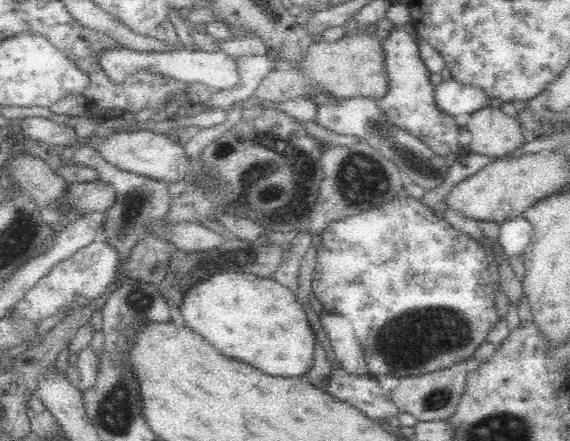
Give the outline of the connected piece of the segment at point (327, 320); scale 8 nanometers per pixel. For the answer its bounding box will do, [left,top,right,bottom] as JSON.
[321,311,369,375]

